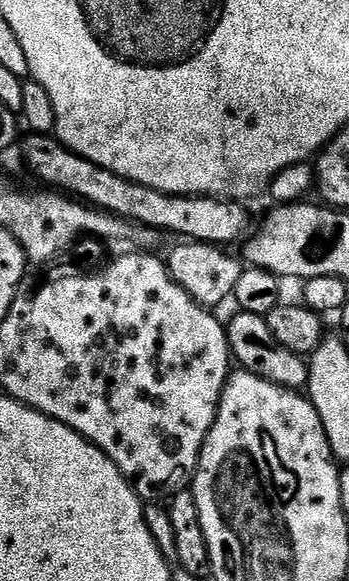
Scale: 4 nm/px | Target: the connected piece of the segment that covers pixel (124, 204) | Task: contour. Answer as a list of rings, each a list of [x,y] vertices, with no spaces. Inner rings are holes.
[[[33,133],[25,142],[23,141],[20,142],[22,159],[29,164],[29,169],[35,176],[42,177],[49,184],[46,186],[56,187],[88,203],[92,208],[113,213],[124,221],[146,225],[162,234],[178,233],[181,236],[178,238],[181,239],[202,241],[208,245],[222,247],[229,247],[232,241],[240,242],[250,232],[249,213],[241,206],[244,204],[240,200],[196,195],[184,197],[178,193],[164,193],[140,185],[131,179],[115,175],[115,171],[107,171],[99,167],[99,163],[91,163],[83,159],[78,153],[72,153],[53,135]]]

